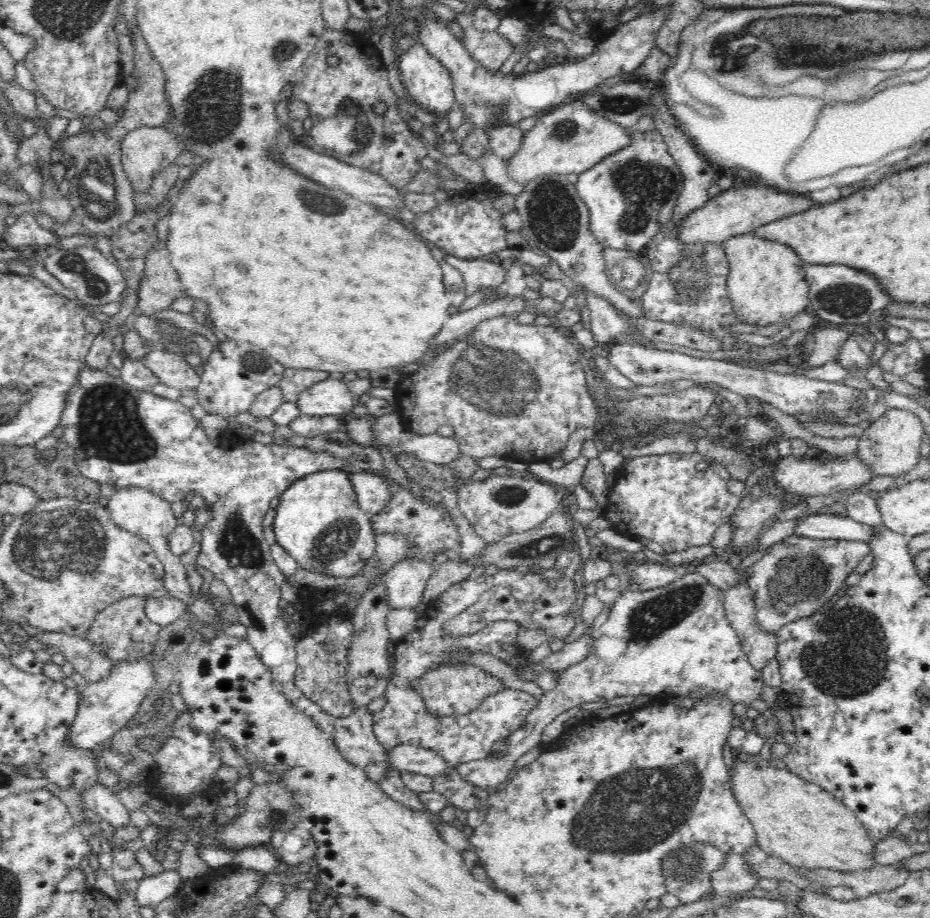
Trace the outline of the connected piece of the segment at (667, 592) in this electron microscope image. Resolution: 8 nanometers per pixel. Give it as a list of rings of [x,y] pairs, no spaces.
[[[686,573],[684,576],[677,578],[674,582],[670,582],[670,584],[666,586],[662,586],[662,588],[652,588],[650,590],[641,590],[640,592],[634,590],[626,590],[621,592],[620,598],[612,604],[610,607],[611,612],[608,620],[598,628],[598,630],[592,630],[592,647],[593,649],[589,653],[589,656],[579,664],[569,666],[567,670],[559,672],[557,674],[558,681],[556,687],[550,691],[544,693],[544,696],[539,699],[538,706],[536,708],[532,708],[530,714],[526,716],[526,722],[522,724],[521,728],[518,728],[516,732],[513,732],[507,738],[507,748],[506,748],[506,756],[502,758],[493,758],[490,756],[485,760],[474,760],[473,762],[468,762],[467,764],[462,764],[457,767],[458,773],[462,775],[462,779],[467,780],[468,782],[482,787],[488,788],[488,786],[499,788],[503,787],[506,784],[508,779],[512,776],[512,771],[514,769],[515,763],[519,760],[524,754],[526,754],[532,748],[539,746],[541,744],[540,737],[541,733],[552,722],[552,720],[556,720],[562,712],[566,712],[570,710],[570,708],[577,708],[579,711],[584,711],[587,707],[595,707],[600,705],[602,702],[618,698],[622,696],[636,696],[639,695],[659,695],[663,693],[664,695],[675,696],[675,697],[691,697],[694,700],[700,700],[702,698],[708,698],[708,696],[714,696],[714,694],[725,694],[727,698],[732,701],[732,703],[746,703],[749,704],[761,696],[762,687],[763,687],[763,679],[760,671],[755,670],[752,665],[749,664],[748,658],[744,653],[742,642],[740,638],[737,636],[737,632],[731,628],[729,621],[727,620],[727,614],[725,612],[724,607],[724,593],[722,593],[722,589],[717,586],[711,585],[706,577],[702,576],[702,574],[698,573]]]

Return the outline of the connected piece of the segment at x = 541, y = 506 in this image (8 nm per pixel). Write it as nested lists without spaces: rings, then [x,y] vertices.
[[[516,473],[503,476],[490,475],[484,480],[474,480],[459,486],[457,503],[472,528],[487,542],[497,543],[509,534],[526,532],[542,524],[560,502],[560,489],[539,480],[532,474]]]

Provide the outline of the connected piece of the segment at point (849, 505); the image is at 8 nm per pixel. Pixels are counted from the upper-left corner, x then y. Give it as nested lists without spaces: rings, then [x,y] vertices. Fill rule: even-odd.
[[[856,491],[848,495],[839,509],[846,516],[862,524],[873,527],[883,524],[876,495],[872,492]]]

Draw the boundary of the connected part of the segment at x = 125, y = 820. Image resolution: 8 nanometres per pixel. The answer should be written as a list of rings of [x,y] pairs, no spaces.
[[[96,782],[88,790],[84,790],[80,796],[87,808],[109,822],[114,828],[128,826],[131,822],[130,811],[121,803],[118,795],[116,796],[110,787]]]

